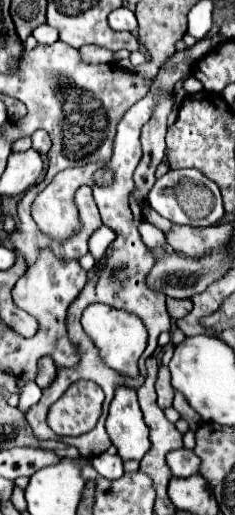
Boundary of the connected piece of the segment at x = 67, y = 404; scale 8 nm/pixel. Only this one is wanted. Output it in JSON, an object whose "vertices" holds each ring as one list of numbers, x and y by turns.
{"vertices":[[89,380,75,382,69,390,49,408,47,424,59,436,81,436,95,428,101,416,105,394,101,386]]}

